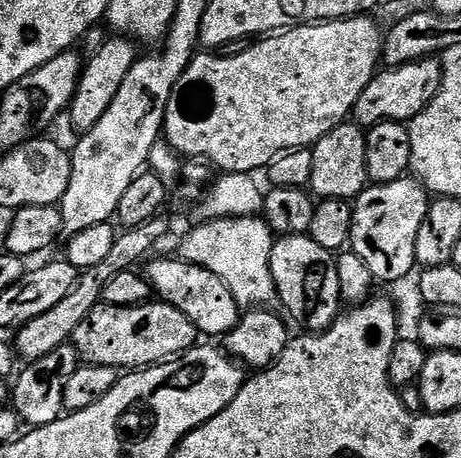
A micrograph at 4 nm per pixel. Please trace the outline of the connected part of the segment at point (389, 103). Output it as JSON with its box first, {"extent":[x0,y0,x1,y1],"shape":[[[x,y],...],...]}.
{"extent":[351,57,441,128],"shape":[[[436,57],[421,58],[402,66],[382,69],[367,84],[363,96],[355,104],[351,118],[358,126],[368,128],[381,122],[410,123],[435,100],[441,87],[441,64]]]}

